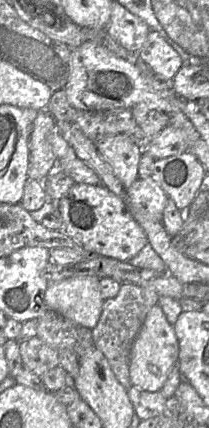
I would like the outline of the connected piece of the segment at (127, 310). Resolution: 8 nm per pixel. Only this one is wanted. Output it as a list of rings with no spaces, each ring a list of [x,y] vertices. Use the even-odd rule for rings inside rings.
[[[131,283],[121,284],[114,298],[103,302],[97,325],[92,329],[94,345],[103,353],[116,377],[126,388],[132,386],[129,373],[130,352],[150,309],[158,304],[159,295],[148,288]]]

